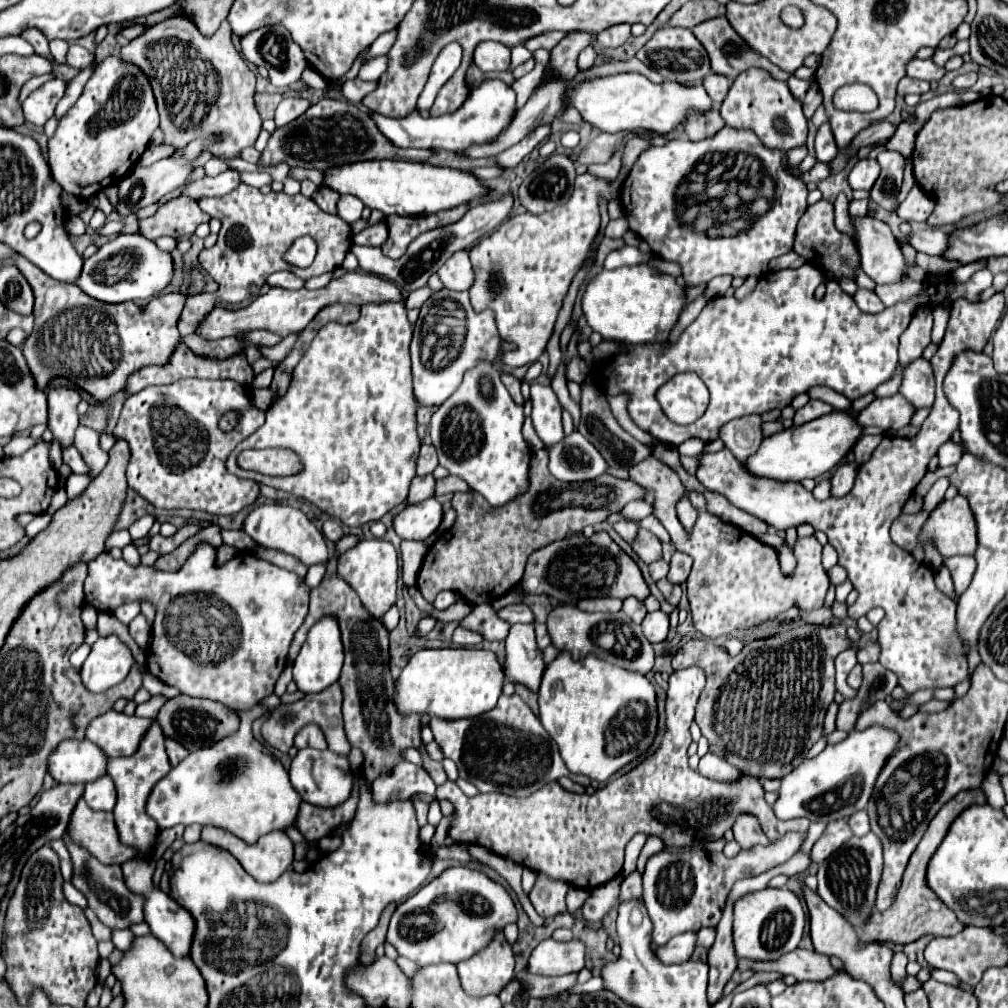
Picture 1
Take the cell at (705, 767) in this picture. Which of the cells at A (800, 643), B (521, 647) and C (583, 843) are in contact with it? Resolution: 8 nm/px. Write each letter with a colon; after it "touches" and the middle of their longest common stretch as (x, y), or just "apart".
A: touches (726, 761)
B: apart
C: touches (719, 781)

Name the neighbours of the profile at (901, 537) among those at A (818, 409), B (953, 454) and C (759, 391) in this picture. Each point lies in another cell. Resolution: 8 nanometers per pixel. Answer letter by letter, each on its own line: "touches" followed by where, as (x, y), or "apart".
A: apart
B: apart
C: apart

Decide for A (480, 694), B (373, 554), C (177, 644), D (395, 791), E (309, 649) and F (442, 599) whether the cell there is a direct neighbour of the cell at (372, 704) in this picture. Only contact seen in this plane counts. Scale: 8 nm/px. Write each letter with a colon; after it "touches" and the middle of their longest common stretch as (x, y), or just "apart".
A: touches (397, 708)
B: touches (355, 591)
C: touches (301, 624)
D: touches (388, 773)
E: touches (340, 636)
F: apart

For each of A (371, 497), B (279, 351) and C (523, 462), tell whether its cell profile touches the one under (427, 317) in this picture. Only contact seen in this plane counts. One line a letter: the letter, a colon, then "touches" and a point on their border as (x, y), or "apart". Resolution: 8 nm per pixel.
A: touches (411, 366)
B: apart
C: touches (463, 378)

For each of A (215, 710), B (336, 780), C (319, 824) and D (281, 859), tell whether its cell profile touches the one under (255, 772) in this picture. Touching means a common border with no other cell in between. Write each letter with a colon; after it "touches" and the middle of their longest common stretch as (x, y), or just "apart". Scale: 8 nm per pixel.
A: touches (221, 738)
B: touches (293, 786)
C: touches (297, 814)
D: touches (240, 837)

